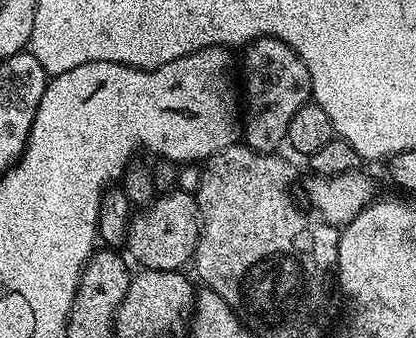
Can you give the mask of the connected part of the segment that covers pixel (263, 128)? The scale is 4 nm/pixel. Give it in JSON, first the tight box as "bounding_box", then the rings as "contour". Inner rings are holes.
{"bounding_box":[241,35,312,153],"contour":[[[268,35],[255,39],[242,48],[243,87],[247,90],[245,118],[241,123],[241,139],[255,151],[271,153],[287,138],[289,121],[293,113],[312,98],[309,69],[297,57],[297,53],[285,41],[277,41]]]}

